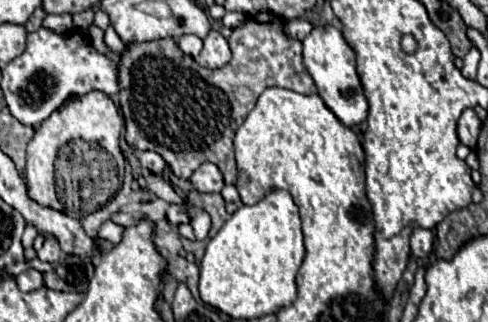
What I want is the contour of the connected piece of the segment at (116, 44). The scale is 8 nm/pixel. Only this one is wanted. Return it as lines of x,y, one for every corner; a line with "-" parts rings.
108,26
108,28
106,28
106,32
104,32
104,42
106,42
106,46
114,52
114,56
116,56
116,58
120,58
120,56
124,54
124,50
126,50
124,42
118,38
118,34
114,32
114,28
112,28
112,26

